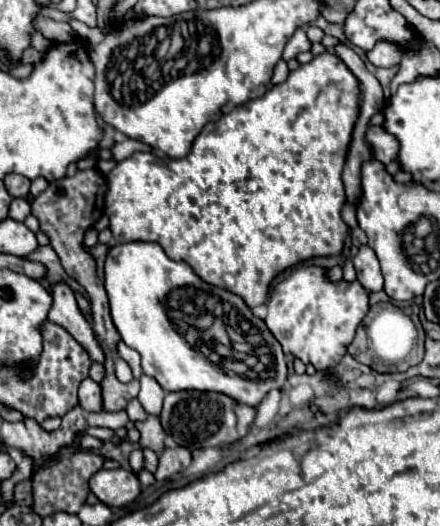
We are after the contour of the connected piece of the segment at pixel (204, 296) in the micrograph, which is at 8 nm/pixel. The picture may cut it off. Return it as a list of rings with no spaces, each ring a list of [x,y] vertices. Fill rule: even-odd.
[[[124,242],[118,246],[112,246],[108,250],[106,262],[104,262],[104,288],[108,294],[110,302],[110,314],[114,320],[116,330],[120,332],[122,340],[140,352],[142,356],[142,370],[144,374],[152,376],[158,380],[158,384],[166,392],[176,392],[176,390],[214,390],[232,396],[238,402],[258,406],[264,398],[264,394],[272,388],[282,388],[284,378],[286,378],[286,368],[284,366],[272,366],[274,358],[278,360],[278,354],[272,356],[272,350],[258,350],[254,348],[254,354],[210,354],[210,348],[214,346],[212,340],[204,342],[202,332],[194,332],[194,324],[200,320],[200,316],[208,314],[208,310],[202,312],[200,302],[222,302],[222,312],[220,318],[224,320],[226,334],[232,342],[248,342],[246,340],[246,330],[242,330],[244,322],[244,312],[248,312],[244,300],[224,288],[216,288],[212,284],[206,284],[200,276],[194,274],[194,270],[188,266],[188,262],[172,262],[160,244],[156,242]],[[262,356],[266,356],[266,362],[260,362]]]

